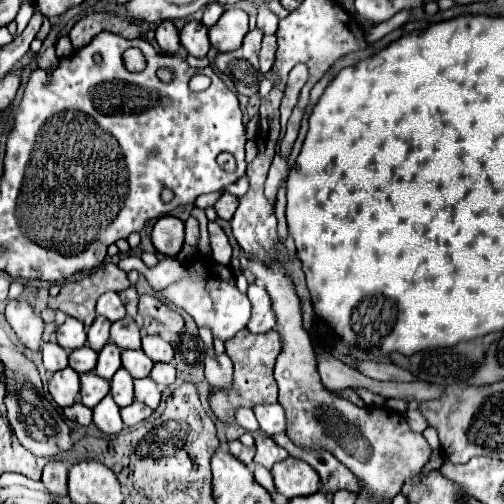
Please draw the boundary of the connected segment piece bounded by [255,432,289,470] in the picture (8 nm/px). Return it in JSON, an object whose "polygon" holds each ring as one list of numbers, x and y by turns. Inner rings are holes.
{"polygon":[[255,434,255,446,257,446,257,454,255,454,255,462,257,464,263,464,267,470,279,462,279,460,285,460,289,454,287,450,283,450,281,446,277,446,267,434]]}

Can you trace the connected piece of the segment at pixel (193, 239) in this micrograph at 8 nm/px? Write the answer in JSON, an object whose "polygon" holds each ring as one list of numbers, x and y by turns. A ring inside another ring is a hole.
{"polygon":[[189,216,185,222,185,242,189,246,197,246,197,240,199,240,199,222,197,218]]}

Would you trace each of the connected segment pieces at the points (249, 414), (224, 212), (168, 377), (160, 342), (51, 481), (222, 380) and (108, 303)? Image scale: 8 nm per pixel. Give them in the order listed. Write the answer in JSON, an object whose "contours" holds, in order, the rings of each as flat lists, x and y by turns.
{"contours":[[[237,408,235,410,235,422,241,428,245,428,247,432,259,432,259,424,257,424,251,408]],[[223,192,221,198,219,198,217,204,215,204,217,216,223,218,223,220,231,220,231,216,233,216,235,210,237,210,237,204,239,204,237,196,233,196,233,194,229,194,229,192]],[[155,364,149,374,159,386,169,386,175,382,175,364]],[[143,336,143,352,153,362,171,362,175,354,171,344,165,342,161,336]],[[49,462,43,468,41,482,45,484,45,488,51,494,55,494,59,498,67,496,67,464,63,464,63,462]],[[219,354,215,358,205,356,205,378,213,388,231,388,231,372,233,372,233,362,225,354]],[[105,292,97,300,97,314,105,316,111,322,117,322,125,316,125,306,115,292]]]}

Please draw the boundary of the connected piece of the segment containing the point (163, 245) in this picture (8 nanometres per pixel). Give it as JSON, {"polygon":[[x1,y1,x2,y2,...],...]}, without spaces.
{"polygon":[[161,216,151,232,153,246,165,256,177,256,183,248,183,222,175,216]]}

